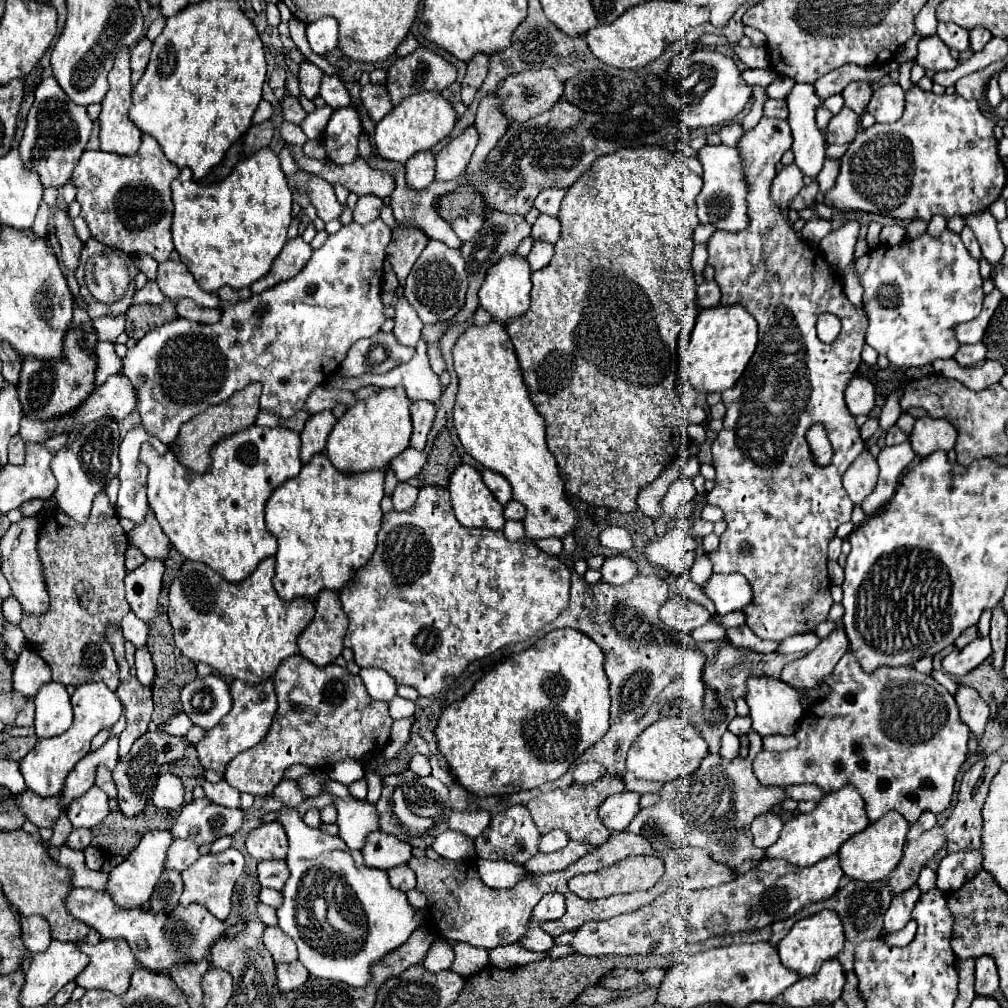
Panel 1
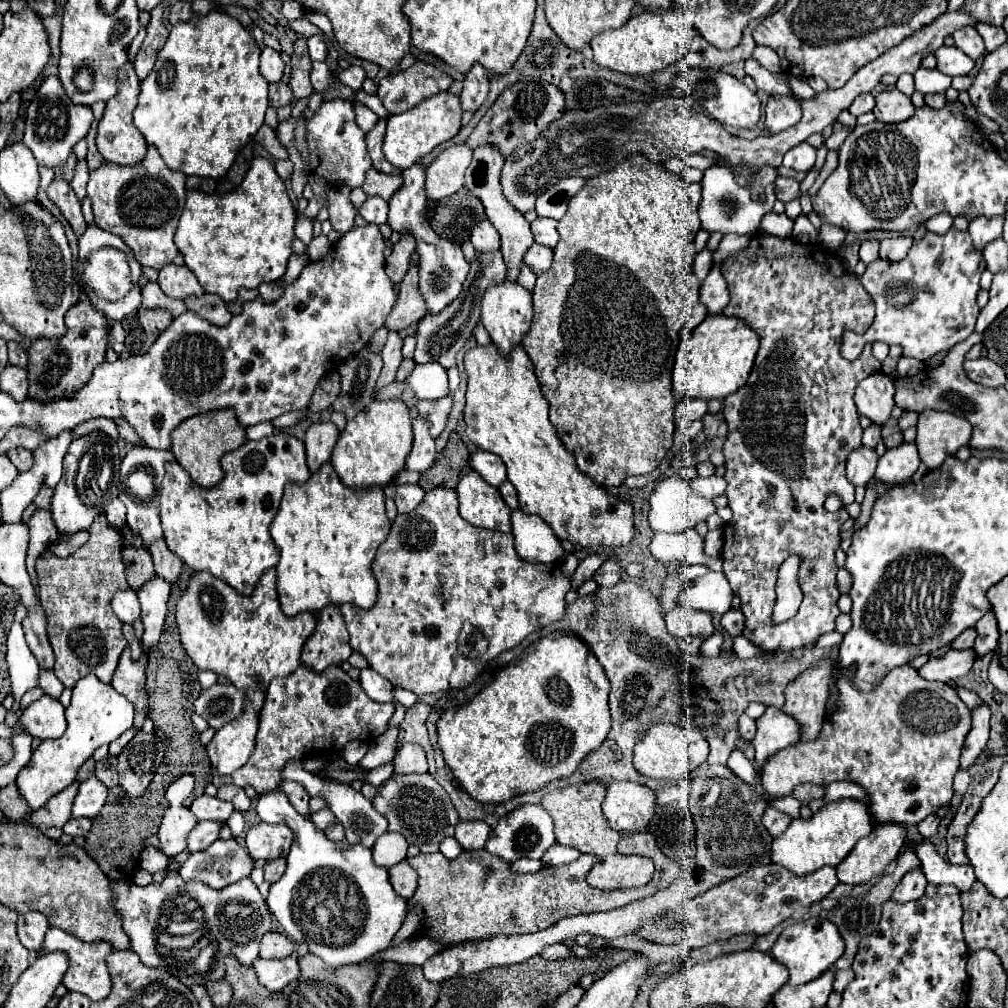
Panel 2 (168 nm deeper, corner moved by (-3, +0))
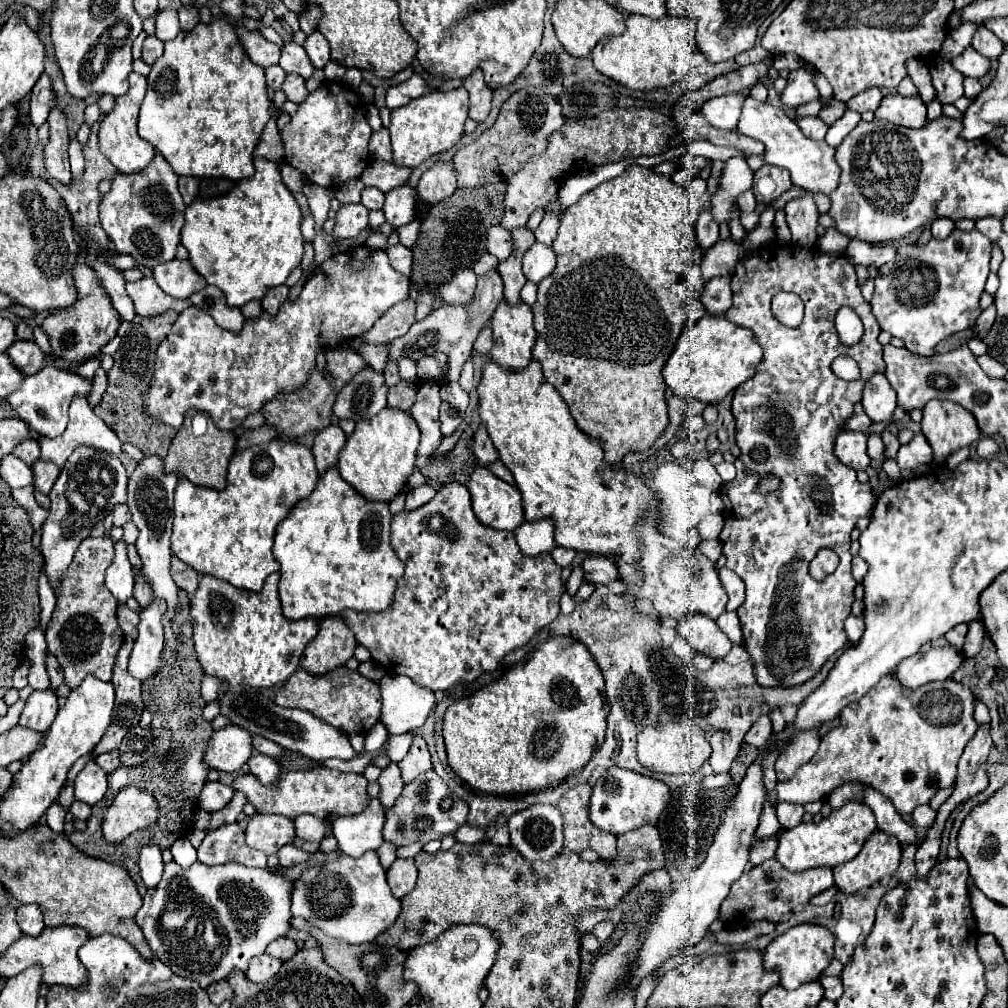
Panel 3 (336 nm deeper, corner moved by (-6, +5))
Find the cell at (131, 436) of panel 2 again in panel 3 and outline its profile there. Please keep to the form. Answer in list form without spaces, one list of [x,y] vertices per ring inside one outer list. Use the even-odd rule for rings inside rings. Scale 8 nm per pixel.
[[[171,310],[153,318],[141,318],[141,316],[133,318],[129,332],[121,338],[121,346],[113,354],[115,364],[109,370],[109,386],[101,402],[93,408],[95,414],[117,434],[121,442],[129,442],[137,446],[143,454],[153,454],[159,458],[167,456],[169,444],[177,434],[177,430],[167,424],[155,424],[155,420],[151,420],[151,416],[147,416],[147,410],[143,408],[143,396],[151,384],[157,346],[167,338],[175,318],[177,314]]]

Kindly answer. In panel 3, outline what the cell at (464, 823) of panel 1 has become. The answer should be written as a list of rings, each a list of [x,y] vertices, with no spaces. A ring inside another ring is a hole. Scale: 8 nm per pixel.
[[[463,824],[455,834],[453,834],[455,842],[463,842],[463,844],[475,844],[485,840],[485,832],[481,828],[473,828],[469,824]]]

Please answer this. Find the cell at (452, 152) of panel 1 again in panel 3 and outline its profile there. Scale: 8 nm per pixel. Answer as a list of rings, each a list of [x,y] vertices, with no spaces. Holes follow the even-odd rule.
[[[437,162],[429,168],[417,184],[417,196],[427,204],[437,204],[457,190],[455,170],[451,162]]]

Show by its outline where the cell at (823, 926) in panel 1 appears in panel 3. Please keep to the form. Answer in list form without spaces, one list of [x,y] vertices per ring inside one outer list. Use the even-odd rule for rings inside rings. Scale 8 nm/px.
[[[799,924],[787,930],[785,934],[777,936],[765,950],[763,950],[763,966],[765,970],[775,970],[781,976],[781,986],[783,988],[799,988],[805,982],[817,980],[823,970],[829,966],[833,960],[833,942],[835,938],[831,932],[823,926],[813,926],[813,924]]]

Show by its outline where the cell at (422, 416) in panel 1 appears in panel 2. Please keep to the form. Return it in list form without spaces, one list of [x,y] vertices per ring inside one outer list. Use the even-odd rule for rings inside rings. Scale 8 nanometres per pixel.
[[[444,397],[444,399],[436,399],[436,401],[418,401],[414,411],[418,417],[424,417],[428,421],[428,429],[430,429],[432,437],[436,439],[442,433],[442,429],[446,427],[450,409],[452,409],[452,397]]]

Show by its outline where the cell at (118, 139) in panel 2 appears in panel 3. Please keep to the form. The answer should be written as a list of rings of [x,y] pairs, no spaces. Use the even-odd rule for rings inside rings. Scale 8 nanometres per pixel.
[[[131,72],[129,74],[129,90],[117,98],[115,108],[103,118],[101,128],[99,128],[99,146],[101,152],[111,160],[111,164],[121,172],[121,174],[135,174],[141,172],[153,158],[155,158],[155,150],[149,142],[145,142],[139,134],[137,134],[137,114],[139,114],[139,106],[145,98],[145,90],[147,90],[147,80],[145,76]]]

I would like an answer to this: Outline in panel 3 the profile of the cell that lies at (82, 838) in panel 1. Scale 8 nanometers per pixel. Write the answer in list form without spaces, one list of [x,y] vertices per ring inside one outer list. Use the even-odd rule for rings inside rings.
[[[75,800],[69,810],[71,810],[71,814],[73,814],[75,818],[79,818],[79,820],[87,820],[89,814],[91,814],[91,806],[87,806],[87,804],[79,802],[79,800]]]

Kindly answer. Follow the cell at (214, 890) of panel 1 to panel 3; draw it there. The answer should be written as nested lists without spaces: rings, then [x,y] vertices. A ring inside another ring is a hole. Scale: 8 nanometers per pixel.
[[[237,822],[219,826],[213,832],[209,832],[201,846],[197,848],[197,858],[199,862],[209,866],[239,862],[243,866],[267,868],[267,856],[245,844],[243,828]]]

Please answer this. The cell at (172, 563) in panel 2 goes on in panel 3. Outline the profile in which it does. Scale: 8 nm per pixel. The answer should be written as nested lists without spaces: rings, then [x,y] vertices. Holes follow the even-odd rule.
[[[175,558],[175,582],[181,590],[185,590],[189,596],[193,596],[197,590],[197,584],[199,584],[199,574],[191,566],[187,566],[185,562]]]

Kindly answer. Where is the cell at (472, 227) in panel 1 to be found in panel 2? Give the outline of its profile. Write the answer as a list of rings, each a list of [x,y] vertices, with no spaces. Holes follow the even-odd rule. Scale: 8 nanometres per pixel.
[[[488,219],[480,221],[480,225],[476,225],[476,229],[472,229],[470,241],[476,251],[494,251],[500,247],[498,231],[492,227],[492,223]]]

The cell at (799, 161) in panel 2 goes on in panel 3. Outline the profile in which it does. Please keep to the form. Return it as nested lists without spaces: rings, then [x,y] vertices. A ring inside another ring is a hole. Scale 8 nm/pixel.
[[[801,116],[797,120],[799,128],[803,128],[803,134],[809,136],[811,140],[823,140],[827,134],[827,124],[819,116]]]

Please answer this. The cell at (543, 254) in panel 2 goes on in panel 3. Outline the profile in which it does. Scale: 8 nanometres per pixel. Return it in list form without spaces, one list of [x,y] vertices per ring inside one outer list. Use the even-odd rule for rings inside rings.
[[[535,242],[523,256],[523,274],[529,282],[539,282],[555,268],[555,252],[547,244]]]

